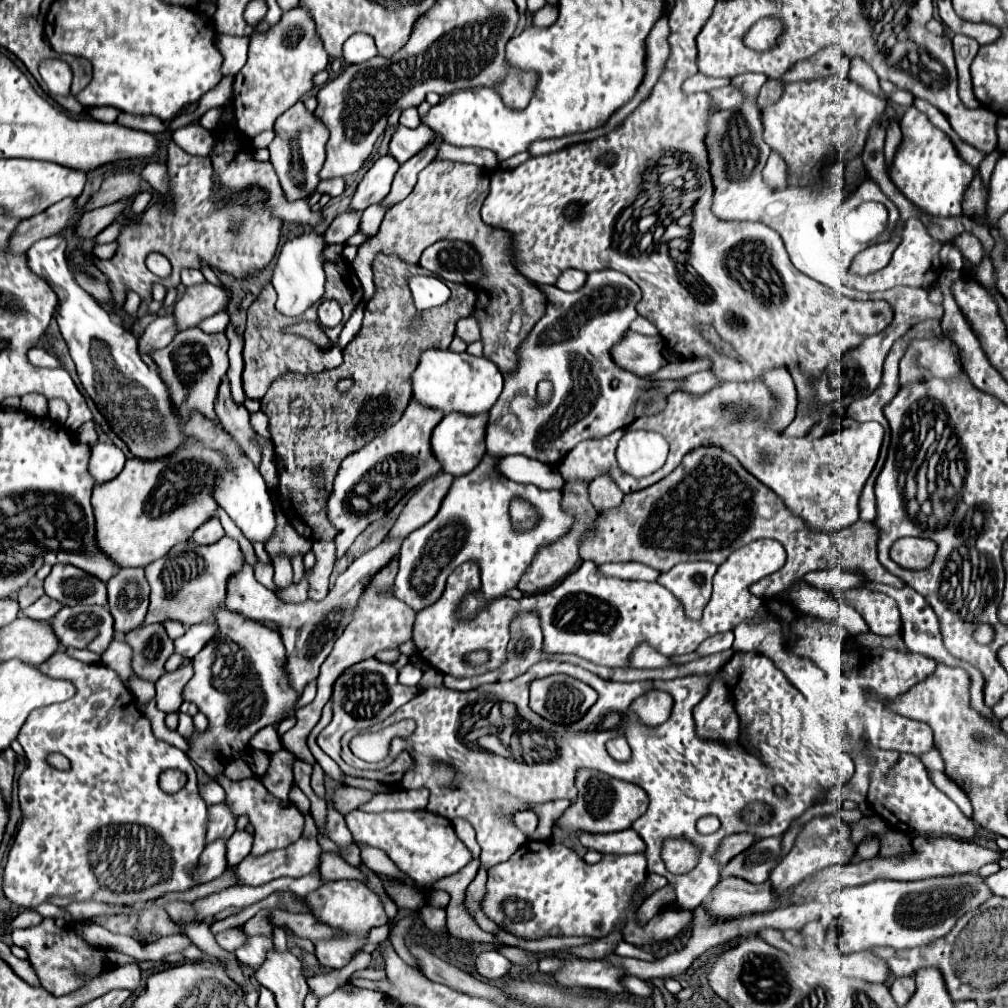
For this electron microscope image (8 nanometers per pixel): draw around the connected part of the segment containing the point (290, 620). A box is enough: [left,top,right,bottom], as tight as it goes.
[227,537,403,693]

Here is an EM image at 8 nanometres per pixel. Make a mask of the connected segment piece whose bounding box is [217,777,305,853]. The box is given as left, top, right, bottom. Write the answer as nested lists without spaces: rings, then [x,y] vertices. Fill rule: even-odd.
[[[251,777],[251,779],[243,779],[239,783],[231,783],[229,779],[217,779],[225,793],[227,793],[227,803],[231,803],[231,807],[235,807],[235,817],[241,815],[241,811],[247,813],[251,825],[255,827],[255,843],[251,853],[269,853],[275,849],[285,849],[287,845],[291,845],[295,839],[299,839],[303,835],[303,827],[305,827],[305,819],[303,815],[297,811],[295,805],[291,803],[283,803],[279,801],[275,795],[271,795],[265,785]]]

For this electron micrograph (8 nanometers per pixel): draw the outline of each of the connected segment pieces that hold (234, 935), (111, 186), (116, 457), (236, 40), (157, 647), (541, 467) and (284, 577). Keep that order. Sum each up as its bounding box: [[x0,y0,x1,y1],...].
[[215,929,247,951],[87,171,145,209],[89,443,125,483],[217,35,249,75],[125,623,175,683],[497,455,565,489],[273,555,293,587]]

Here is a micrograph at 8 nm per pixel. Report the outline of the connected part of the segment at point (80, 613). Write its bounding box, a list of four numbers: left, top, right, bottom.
[53,605,113,655]

